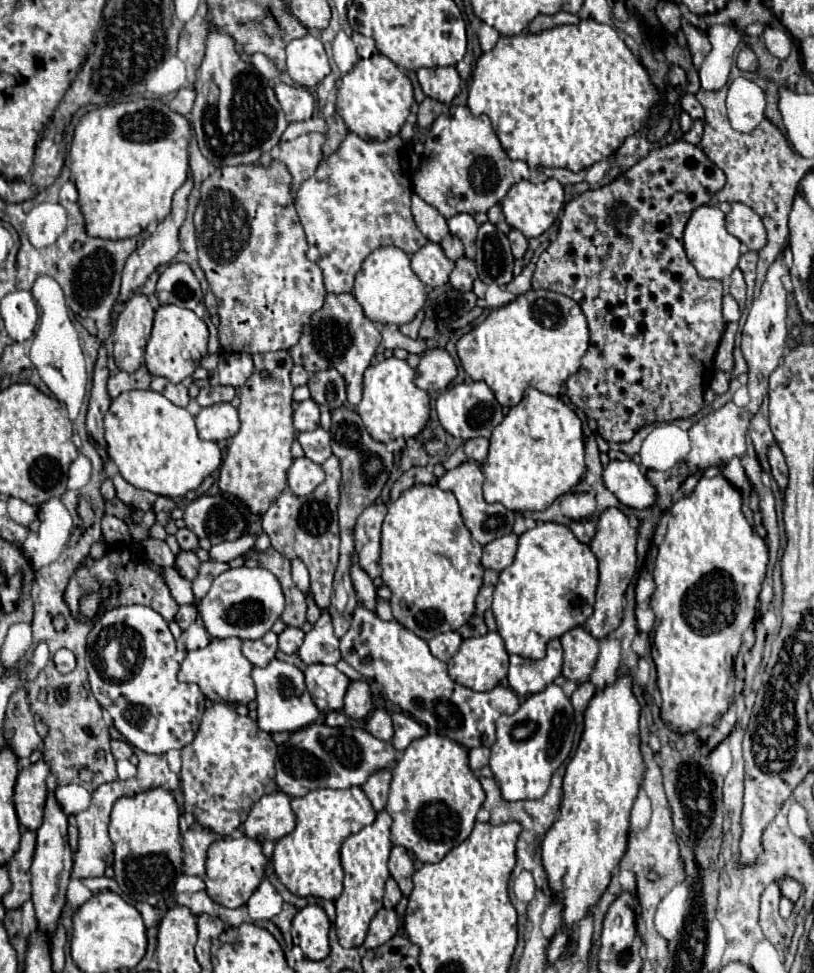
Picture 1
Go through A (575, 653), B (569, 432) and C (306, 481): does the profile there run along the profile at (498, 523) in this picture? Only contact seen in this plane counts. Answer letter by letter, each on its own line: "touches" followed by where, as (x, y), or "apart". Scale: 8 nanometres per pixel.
A: apart
B: touches (495, 502)
C: apart

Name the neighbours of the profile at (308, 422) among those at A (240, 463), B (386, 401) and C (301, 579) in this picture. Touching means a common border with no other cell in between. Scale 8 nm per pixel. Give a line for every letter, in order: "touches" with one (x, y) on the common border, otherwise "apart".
A: touches (292, 420)
B: apart
C: apart

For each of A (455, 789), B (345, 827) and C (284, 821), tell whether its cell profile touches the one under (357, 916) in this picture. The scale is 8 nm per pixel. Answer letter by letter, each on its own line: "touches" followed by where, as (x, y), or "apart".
A: touches (390, 826)
B: touches (340, 853)
C: apart

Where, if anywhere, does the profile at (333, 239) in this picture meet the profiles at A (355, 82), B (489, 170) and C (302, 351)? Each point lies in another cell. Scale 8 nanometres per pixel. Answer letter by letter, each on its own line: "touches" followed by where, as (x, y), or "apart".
A: touches (371, 139)
B: touches (412, 183)
C: touches (339, 293)

